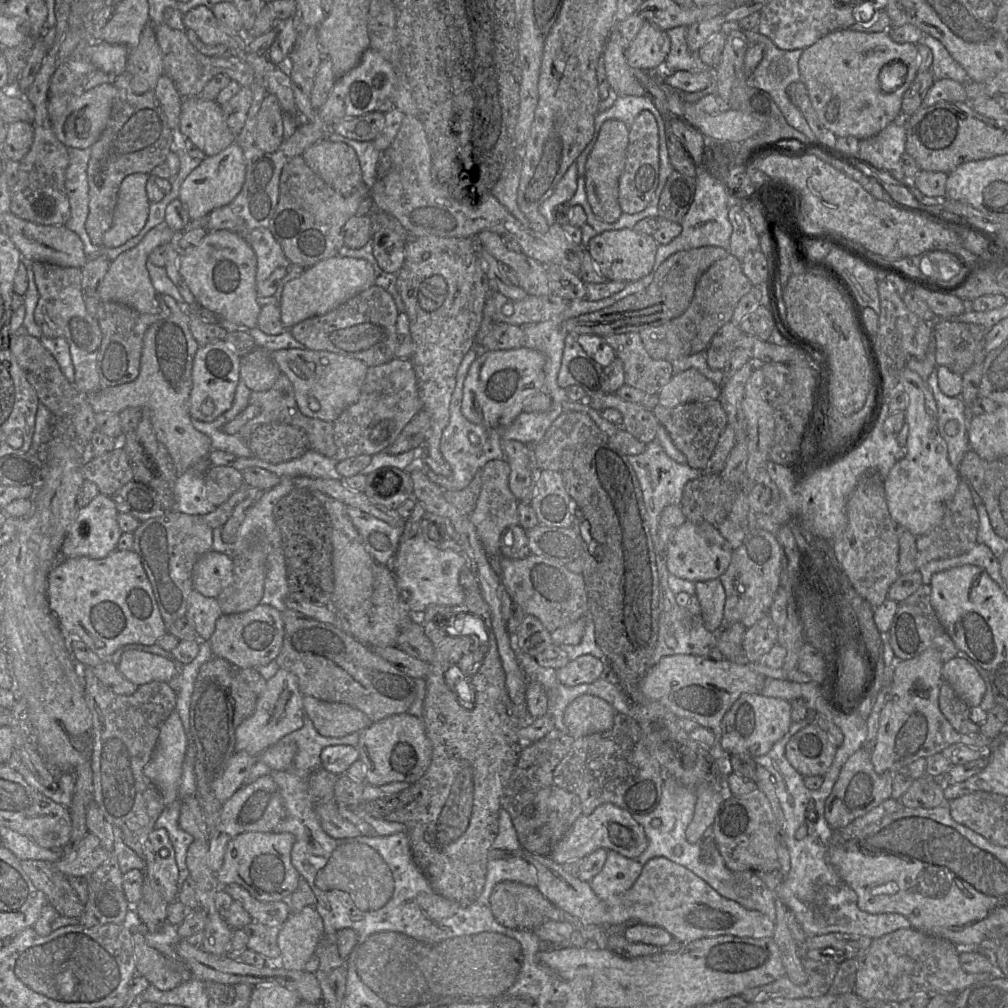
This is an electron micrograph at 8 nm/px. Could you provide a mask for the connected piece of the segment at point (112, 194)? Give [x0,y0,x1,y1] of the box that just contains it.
[85,71,173,246]

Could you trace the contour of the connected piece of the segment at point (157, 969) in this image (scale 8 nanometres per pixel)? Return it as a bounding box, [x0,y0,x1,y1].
[133,932,180,991]

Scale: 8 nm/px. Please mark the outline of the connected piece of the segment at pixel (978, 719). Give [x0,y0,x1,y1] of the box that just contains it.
[938,686,986,736]

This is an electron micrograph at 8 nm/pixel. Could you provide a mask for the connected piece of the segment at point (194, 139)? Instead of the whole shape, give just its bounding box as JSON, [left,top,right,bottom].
[177,97,233,156]

